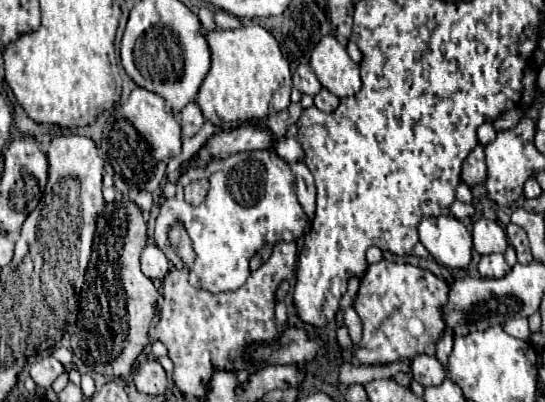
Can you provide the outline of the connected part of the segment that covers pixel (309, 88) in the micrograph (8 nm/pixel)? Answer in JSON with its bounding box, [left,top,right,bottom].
[292,65,322,97]

